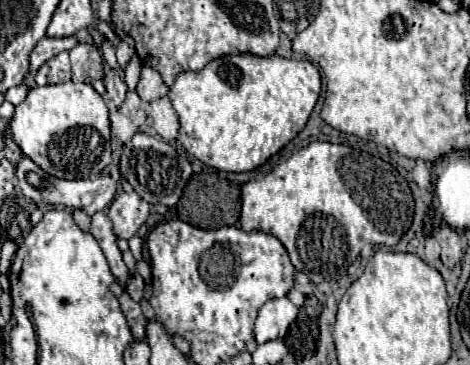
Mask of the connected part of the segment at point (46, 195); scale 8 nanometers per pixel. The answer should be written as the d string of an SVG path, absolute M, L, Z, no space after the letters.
M21 157L17 163L17 181L19 189L27 199L33 199L35 203L45 203L45 205L63 205L63 207L73 207L73 209L83 209L87 215L93 215L97 211L103 211L111 199L115 197L117 183L107 175L107 177L97 177L97 179L83 179L83 181L67 181L67 179L57 179L53 175L47 175L41 167L37 167L29 157Z

